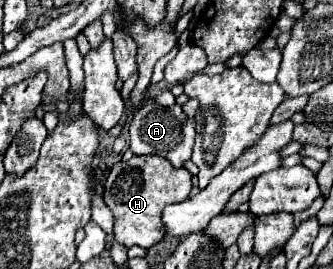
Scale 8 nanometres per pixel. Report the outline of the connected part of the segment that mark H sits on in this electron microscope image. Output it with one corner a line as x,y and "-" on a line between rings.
149,154
149,156
133,156
127,162
117,162
107,180
105,180
105,194
103,200
111,208
115,216
115,240
131,246
151,248
155,246
165,230
161,222
161,212
167,204
183,202
189,198
191,192
191,174
185,168
175,168
167,158

